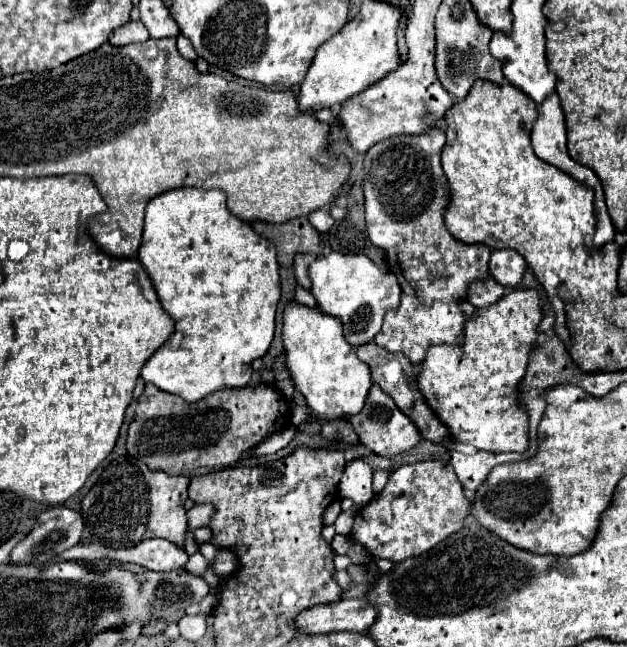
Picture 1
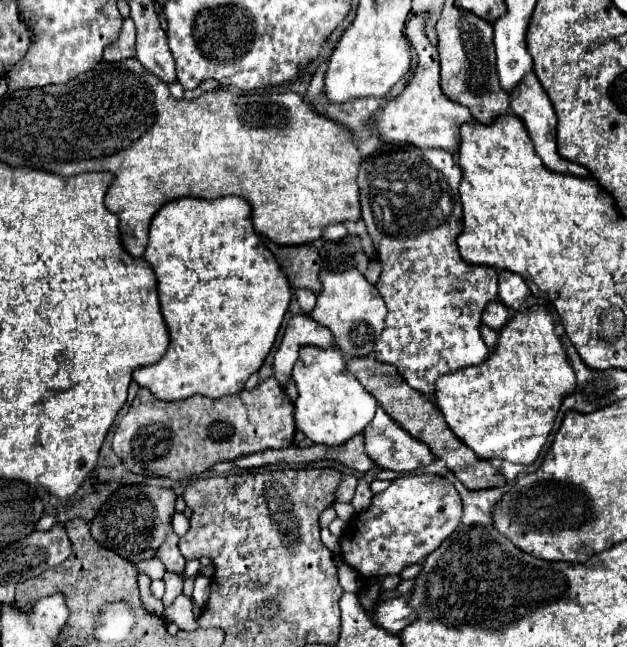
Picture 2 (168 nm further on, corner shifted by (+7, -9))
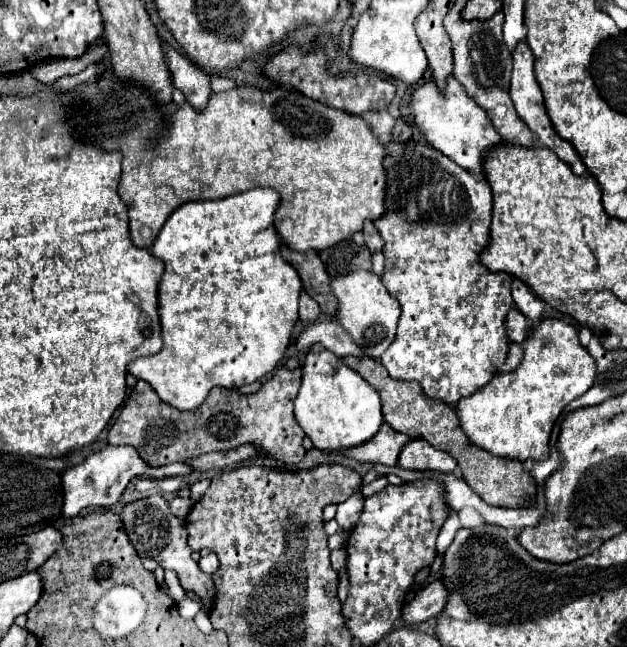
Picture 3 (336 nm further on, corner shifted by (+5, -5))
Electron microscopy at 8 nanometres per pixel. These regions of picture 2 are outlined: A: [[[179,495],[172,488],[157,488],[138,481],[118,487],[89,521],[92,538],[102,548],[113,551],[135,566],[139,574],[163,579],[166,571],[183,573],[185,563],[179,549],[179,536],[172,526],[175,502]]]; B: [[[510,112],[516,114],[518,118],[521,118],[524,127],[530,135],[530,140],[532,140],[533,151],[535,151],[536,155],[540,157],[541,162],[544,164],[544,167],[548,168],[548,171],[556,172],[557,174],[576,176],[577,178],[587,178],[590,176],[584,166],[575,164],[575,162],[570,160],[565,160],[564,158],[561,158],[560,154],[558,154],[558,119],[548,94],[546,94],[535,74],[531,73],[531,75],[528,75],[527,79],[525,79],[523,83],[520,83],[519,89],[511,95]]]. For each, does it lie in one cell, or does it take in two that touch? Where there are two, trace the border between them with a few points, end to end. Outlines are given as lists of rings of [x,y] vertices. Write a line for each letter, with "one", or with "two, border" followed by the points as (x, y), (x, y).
A: two, border (133, 563), (137, 559), (156, 556), (167, 570)
B: one

